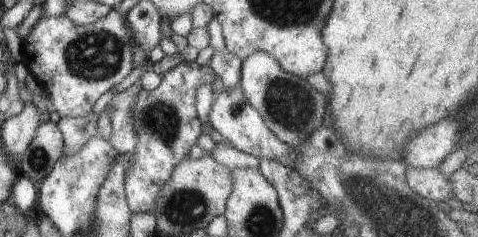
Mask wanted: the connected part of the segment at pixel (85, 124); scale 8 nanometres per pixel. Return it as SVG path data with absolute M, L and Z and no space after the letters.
M92 112L84 117L61 117L57 126L64 138L63 152L73 155L97 134L98 117Z

